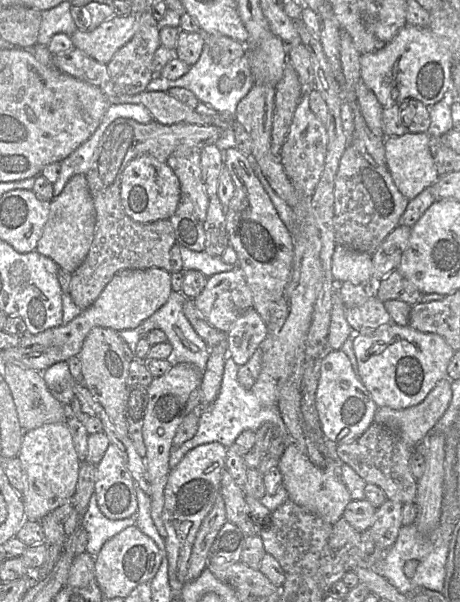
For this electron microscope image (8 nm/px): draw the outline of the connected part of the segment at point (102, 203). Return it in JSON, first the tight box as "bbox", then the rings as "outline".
{"bbox":[69,118,224,310],"outline":[[[118,118],[108,126],[86,174],[96,212],[94,239],[85,260],[71,274],[69,294],[81,310],[91,306],[113,276],[122,270],[156,267],[174,273],[170,250],[177,242],[170,220],[137,223],[124,211],[120,188],[122,174],[128,163],[141,155],[151,155],[160,162],[166,162],[177,149],[201,150],[207,145],[215,144],[223,132],[224,129],[217,126],[186,123],[163,125],[156,120],[141,124],[127,118]]]}

